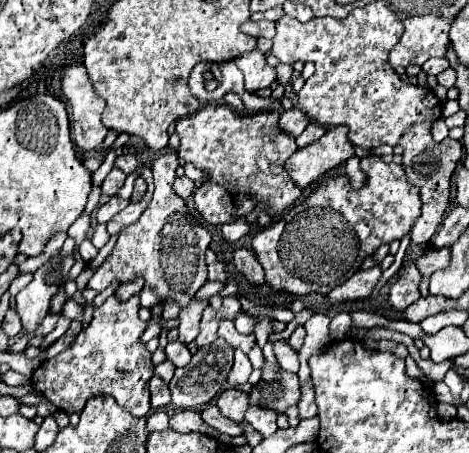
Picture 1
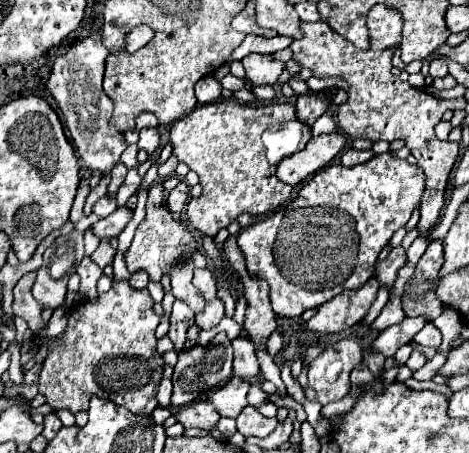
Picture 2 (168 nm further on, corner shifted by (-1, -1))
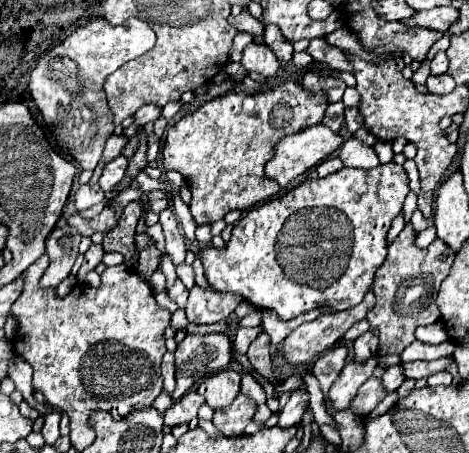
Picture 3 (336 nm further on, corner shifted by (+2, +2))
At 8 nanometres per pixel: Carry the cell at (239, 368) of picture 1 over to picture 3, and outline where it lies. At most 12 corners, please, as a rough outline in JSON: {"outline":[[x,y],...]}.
{"outline":[[238,328],[234,350],[248,352],[248,346],[262,332],[258,328]]}

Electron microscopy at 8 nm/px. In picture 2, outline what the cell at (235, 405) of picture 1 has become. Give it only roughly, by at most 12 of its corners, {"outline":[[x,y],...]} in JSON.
{"outline":[[233,377],[211,395],[221,417],[247,407],[249,381]]}

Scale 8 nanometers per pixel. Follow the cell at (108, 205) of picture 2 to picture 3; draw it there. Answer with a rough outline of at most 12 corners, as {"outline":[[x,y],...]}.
{"outline":[[100,186],[76,190],[76,210],[86,210],[104,198]]}

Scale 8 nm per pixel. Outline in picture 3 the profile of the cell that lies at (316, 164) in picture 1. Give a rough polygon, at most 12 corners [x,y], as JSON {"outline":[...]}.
{"outline":[[324,124],[282,138],[264,172],[282,188],[342,146]]}

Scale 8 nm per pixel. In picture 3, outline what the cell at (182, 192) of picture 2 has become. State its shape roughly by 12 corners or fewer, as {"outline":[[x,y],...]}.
{"outline":[[160,190],[148,192],[146,208],[160,214],[168,196]]}

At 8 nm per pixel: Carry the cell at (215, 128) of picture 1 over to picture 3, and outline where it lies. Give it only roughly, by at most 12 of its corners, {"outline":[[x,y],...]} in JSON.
{"outline":[[286,80],[218,96],[170,126],[162,166],[196,224],[276,196],[276,142],[328,96]]}

